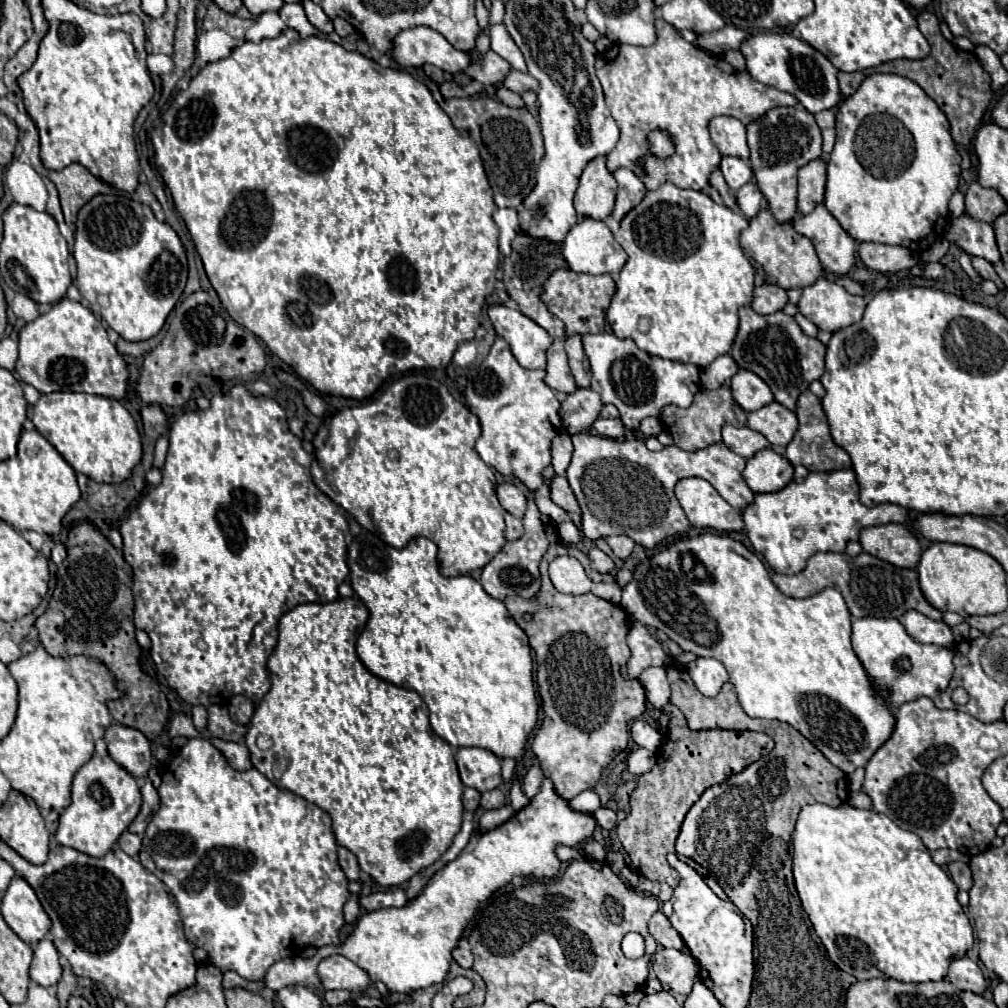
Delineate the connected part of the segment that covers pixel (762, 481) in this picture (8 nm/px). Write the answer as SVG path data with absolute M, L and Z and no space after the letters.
M762 449L746 461L744 479L754 493L778 491L792 481L794 467L774 449Z

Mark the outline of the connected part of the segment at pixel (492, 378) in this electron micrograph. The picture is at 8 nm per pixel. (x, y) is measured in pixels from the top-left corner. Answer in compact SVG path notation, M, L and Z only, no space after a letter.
M496 337L488 357L476 371L470 373L470 387L466 389L466 405L474 415L478 415L482 425L482 435L476 441L476 453L488 467L494 467L498 473L518 477L528 491L536 491L542 485L542 471L550 467L552 461L550 455L552 439L562 429L560 401L556 399L556 391L544 383L544 375L546 375L544 369L520 367L508 343L502 337Z

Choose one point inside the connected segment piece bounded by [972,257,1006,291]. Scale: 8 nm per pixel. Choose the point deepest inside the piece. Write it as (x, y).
(986, 271)

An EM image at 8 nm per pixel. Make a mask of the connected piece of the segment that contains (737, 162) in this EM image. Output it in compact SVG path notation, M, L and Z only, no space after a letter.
M722 157L722 163L720 163L720 169L724 173L724 179L726 183L736 191L740 189L742 185L746 185L750 179L752 179L752 169L746 161L738 159L738 157Z

